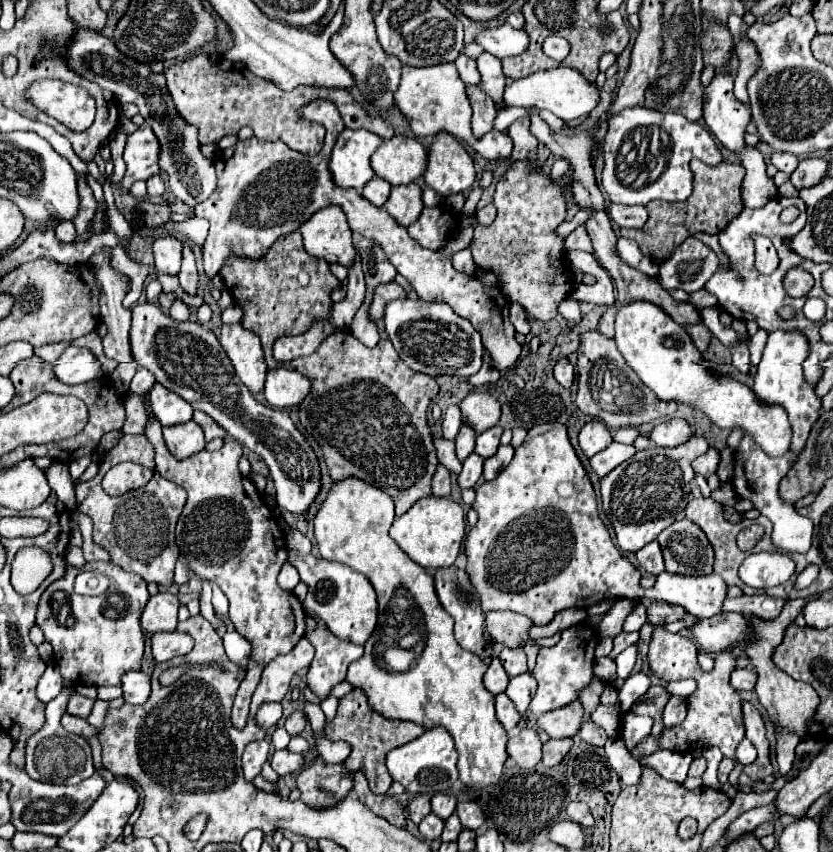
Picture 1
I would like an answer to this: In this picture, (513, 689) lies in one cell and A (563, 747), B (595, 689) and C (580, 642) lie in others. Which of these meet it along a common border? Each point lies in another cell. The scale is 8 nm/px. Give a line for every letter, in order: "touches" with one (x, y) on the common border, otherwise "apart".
A: apart
B: apart
C: touches (536, 688)

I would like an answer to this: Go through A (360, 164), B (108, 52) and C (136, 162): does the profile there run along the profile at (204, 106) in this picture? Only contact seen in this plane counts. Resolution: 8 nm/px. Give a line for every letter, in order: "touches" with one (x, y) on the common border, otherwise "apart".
A: touches (368, 131)
B: touches (178, 112)
C: apart

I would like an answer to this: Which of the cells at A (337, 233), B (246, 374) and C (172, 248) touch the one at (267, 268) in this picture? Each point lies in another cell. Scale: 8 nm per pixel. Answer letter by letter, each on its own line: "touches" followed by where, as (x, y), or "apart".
A: touches (310, 253)
B: touches (260, 342)
C: apart

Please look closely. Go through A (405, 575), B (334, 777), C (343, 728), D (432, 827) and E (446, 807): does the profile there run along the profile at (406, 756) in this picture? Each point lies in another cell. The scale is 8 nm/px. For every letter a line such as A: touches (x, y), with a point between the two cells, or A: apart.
A: touches (454, 745)
B: apart
C: touches (398, 747)
D: apart
E: touches (440, 792)

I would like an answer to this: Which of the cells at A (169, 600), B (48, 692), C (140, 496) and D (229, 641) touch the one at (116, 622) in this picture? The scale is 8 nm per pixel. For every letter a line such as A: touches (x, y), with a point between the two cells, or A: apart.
A: touches (140, 615)
B: touches (58, 668)
C: touches (119, 566)
D: apart

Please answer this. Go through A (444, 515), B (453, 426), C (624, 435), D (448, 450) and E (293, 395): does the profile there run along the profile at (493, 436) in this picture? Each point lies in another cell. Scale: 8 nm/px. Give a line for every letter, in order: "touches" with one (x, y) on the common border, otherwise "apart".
A: apart
B: apart
C: apart
D: apart
E: apart

